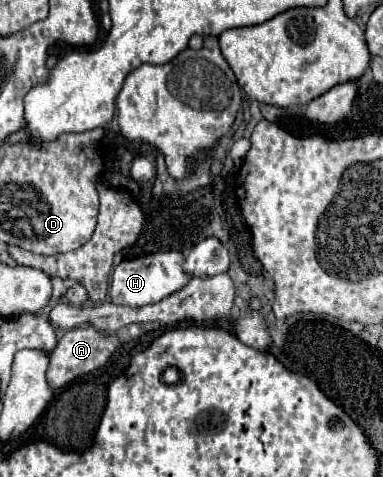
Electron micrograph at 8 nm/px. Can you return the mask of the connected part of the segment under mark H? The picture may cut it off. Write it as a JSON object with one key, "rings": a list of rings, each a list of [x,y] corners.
{"rings":[[[156,252],[138,260],[126,260],[122,262],[110,282],[110,296],[114,304],[124,306],[144,306],[164,300],[166,296],[178,292],[190,278],[182,272],[182,260],[184,256],[180,252]]]}

